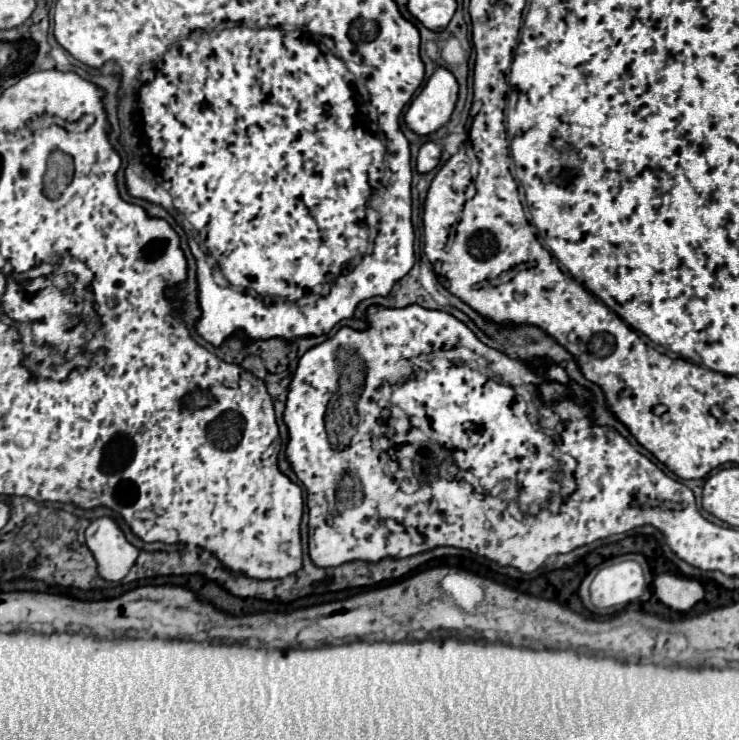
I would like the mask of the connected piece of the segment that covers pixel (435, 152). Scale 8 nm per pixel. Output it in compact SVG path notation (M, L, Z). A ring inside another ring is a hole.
M425 142L417 156L417 172L419 174L431 172L439 164L439 156L441 156L441 148L435 142Z

